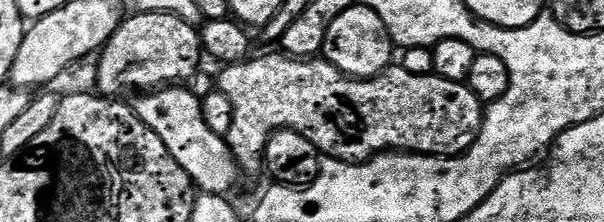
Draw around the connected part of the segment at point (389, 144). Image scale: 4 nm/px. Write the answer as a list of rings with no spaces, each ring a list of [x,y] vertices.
[[[279,54],[280,56],[260,56],[249,58],[238,64],[229,64],[221,67],[220,84],[218,91],[226,94],[226,98],[232,100],[234,106],[234,122],[230,122],[230,130],[226,137],[228,141],[228,149],[232,152],[232,157],[236,159],[236,166],[240,169],[245,177],[256,176],[259,172],[265,171],[264,167],[264,151],[268,145],[268,139],[280,131],[281,128],[289,128],[298,134],[302,134],[302,138],[310,138],[310,142],[314,142],[314,146],[322,154],[327,154],[333,160],[347,160],[349,162],[363,162],[371,160],[373,156],[387,154],[393,150],[398,152],[406,152],[409,154],[419,154],[422,156],[434,156],[437,158],[451,158],[459,156],[468,151],[468,148],[476,141],[480,128],[484,124],[485,105],[480,103],[480,99],[468,89],[467,83],[459,84],[453,80],[447,80],[435,74],[419,76],[412,74],[401,66],[389,66],[385,72],[381,72],[379,76],[374,76],[370,80],[356,80],[352,76],[348,76],[345,72],[340,72],[332,65],[329,60],[323,58],[297,58],[287,54]]]

